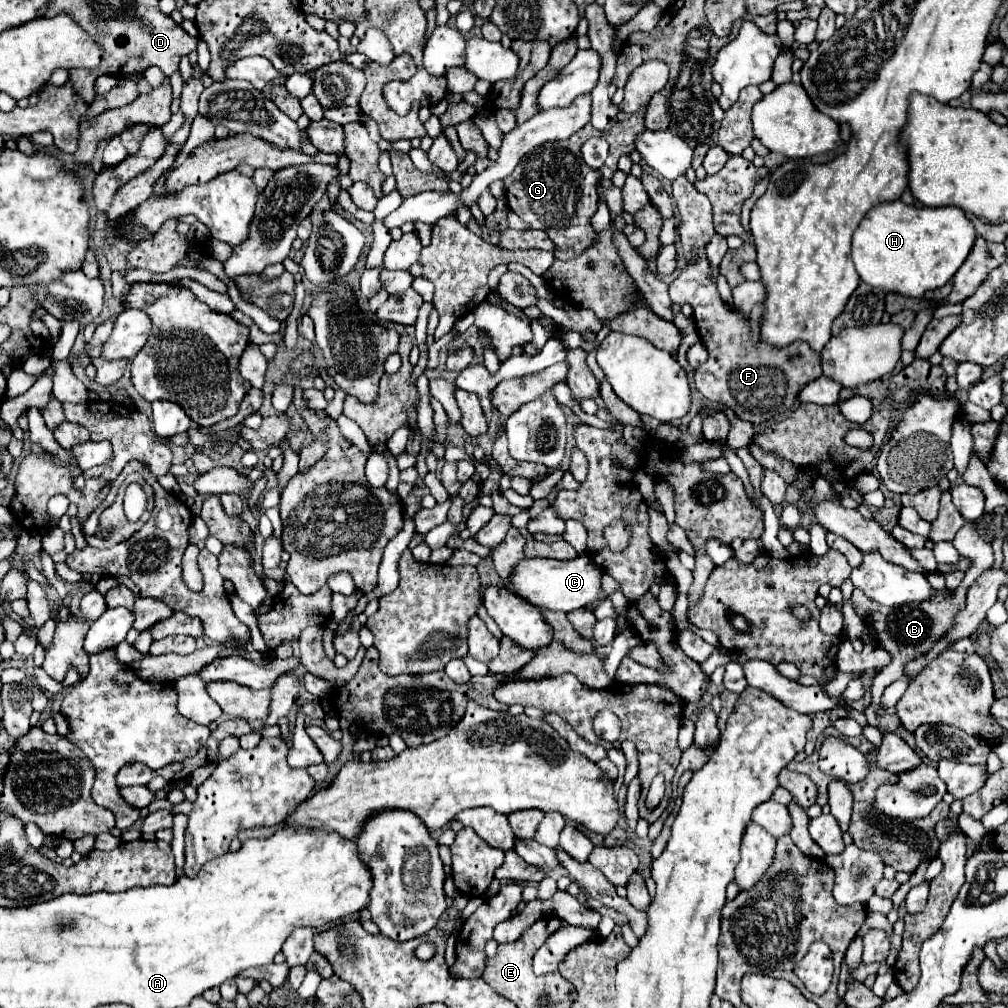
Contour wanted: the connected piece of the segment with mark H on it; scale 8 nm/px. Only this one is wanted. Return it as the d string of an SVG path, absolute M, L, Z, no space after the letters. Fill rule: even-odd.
M884 201L874 205L854 231L852 259L860 279L870 287L922 297L926 291L944 287L954 277L974 241L972 221L954 205L914 207L902 201Z

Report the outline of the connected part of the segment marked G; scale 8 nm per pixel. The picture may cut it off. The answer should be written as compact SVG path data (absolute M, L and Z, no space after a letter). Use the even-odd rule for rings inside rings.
M592 125L588 129L580 129L574 137L566 141L552 141L540 145L532 153L522 159L522 165L514 169L510 177L506 177L506 201L508 207L534 229L550 231L550 239L556 243L558 259L574 259L584 249L594 243L596 231L590 225L590 217L598 209L598 183L610 179L616 169L608 169L608 175L600 169L590 169L580 157L580 145L590 139L606 135L606 131L598 131Z

